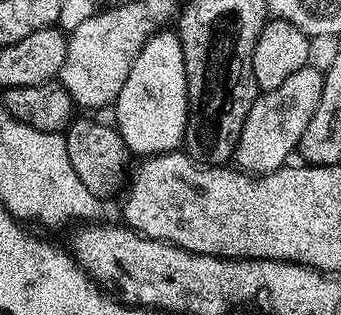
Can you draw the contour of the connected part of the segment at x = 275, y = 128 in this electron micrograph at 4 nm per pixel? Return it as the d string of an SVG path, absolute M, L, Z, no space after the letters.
M306 67L295 71L291 79L285 80L280 87L262 92L251 107L239 135L235 161L242 170L254 175L274 173L294 156L300 146L303 131L319 107L319 95L323 95L325 78L320 68Z

